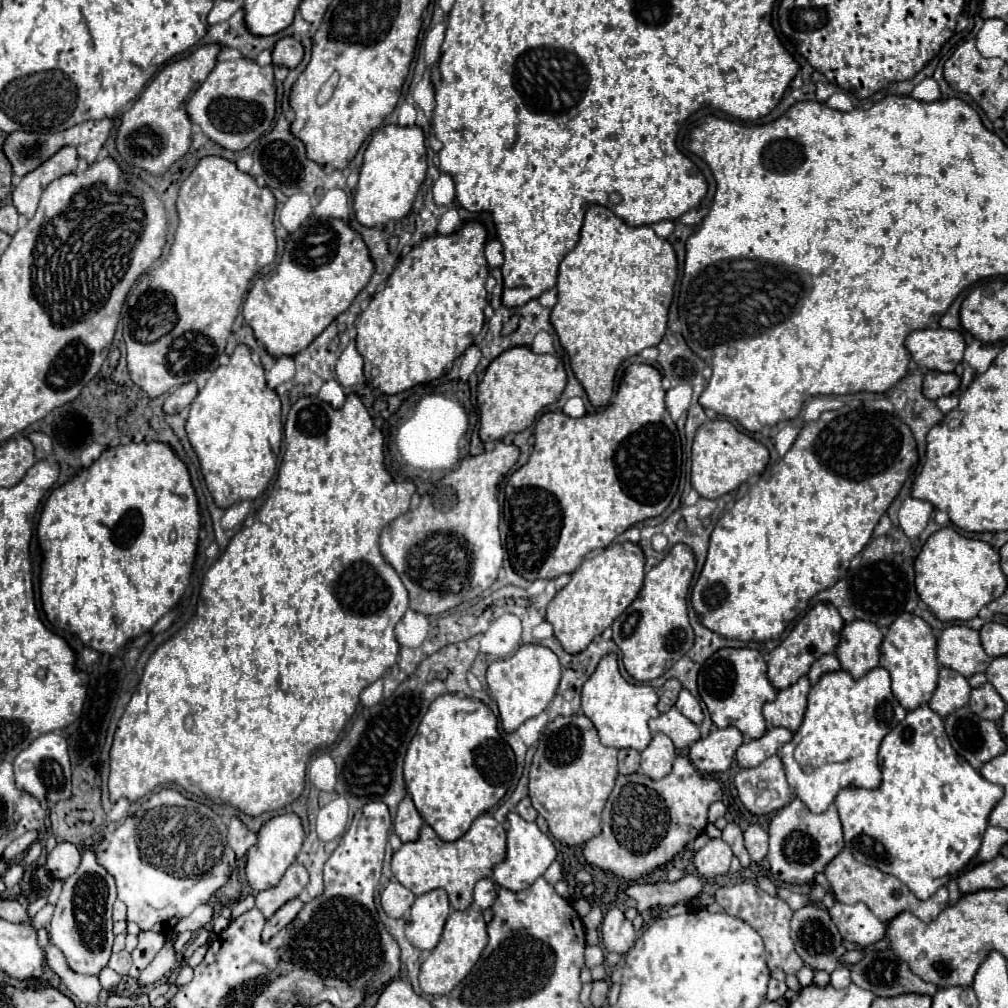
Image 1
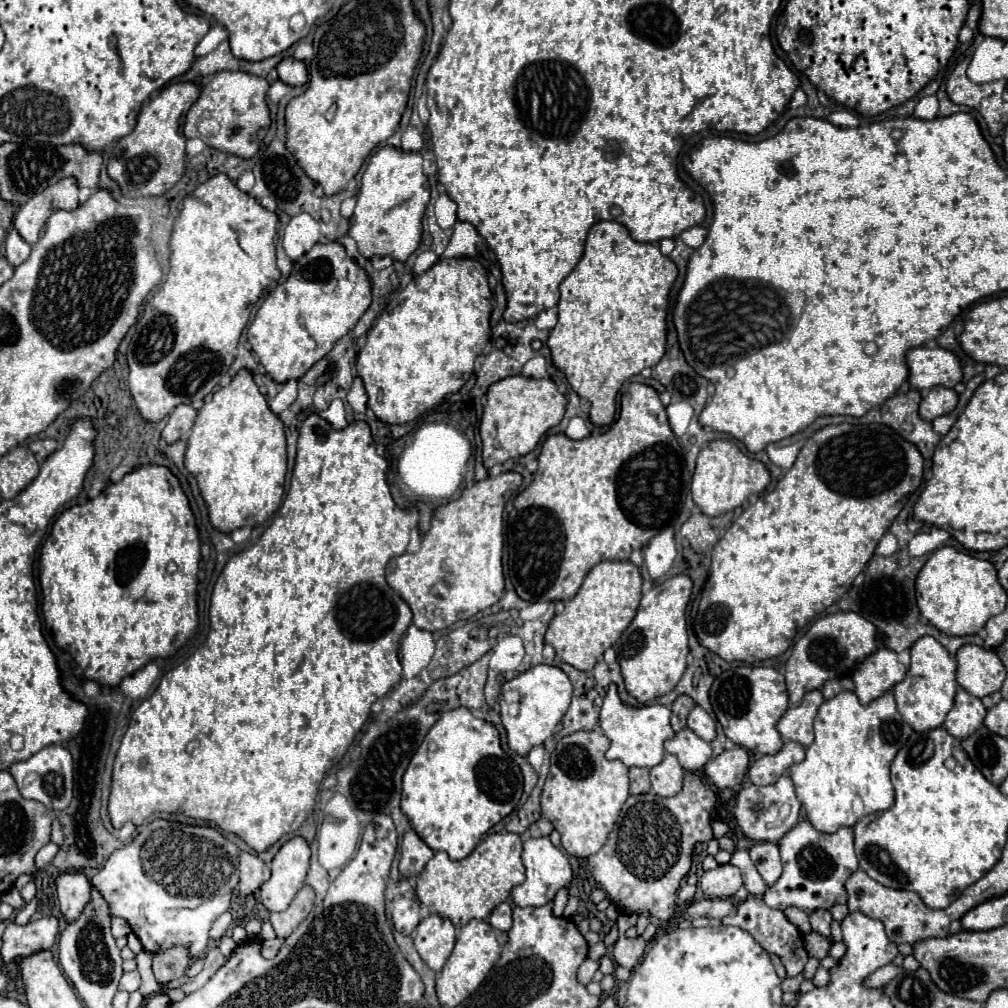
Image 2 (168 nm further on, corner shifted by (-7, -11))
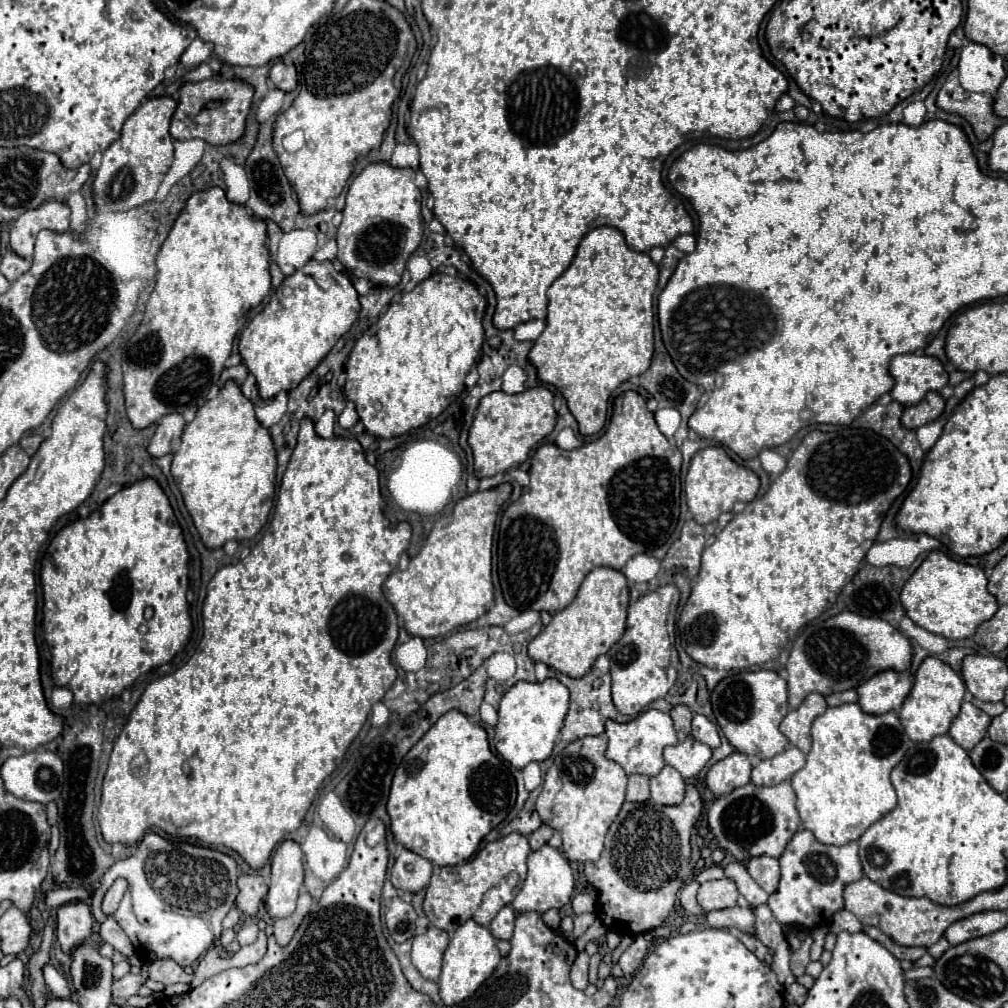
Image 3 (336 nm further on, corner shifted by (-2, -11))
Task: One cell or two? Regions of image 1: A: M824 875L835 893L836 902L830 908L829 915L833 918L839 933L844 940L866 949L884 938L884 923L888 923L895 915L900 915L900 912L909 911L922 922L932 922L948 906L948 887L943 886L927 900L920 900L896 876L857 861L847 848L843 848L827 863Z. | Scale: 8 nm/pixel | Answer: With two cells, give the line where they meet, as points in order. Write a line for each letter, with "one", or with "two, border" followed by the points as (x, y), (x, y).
A: two, border (836, 901), (849, 904), (861, 901), (883, 923)

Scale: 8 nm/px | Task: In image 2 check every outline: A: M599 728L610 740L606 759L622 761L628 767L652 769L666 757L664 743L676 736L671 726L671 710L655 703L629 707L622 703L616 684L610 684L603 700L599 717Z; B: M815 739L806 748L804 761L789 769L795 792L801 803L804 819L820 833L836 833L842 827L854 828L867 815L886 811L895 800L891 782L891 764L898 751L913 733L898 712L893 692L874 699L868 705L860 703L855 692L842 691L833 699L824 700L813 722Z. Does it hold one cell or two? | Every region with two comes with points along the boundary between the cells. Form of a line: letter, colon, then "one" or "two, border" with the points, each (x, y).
A: one
B: one

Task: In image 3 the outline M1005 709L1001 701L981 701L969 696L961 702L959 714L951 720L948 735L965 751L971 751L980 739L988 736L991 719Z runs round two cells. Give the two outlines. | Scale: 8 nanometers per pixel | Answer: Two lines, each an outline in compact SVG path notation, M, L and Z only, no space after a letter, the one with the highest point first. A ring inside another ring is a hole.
M969 696L971 703L975 704L975 707L981 709L981 711L987 713L989 717L993 718L1000 713L1005 711L1006 706L1001 701L996 702L988 702L988 701L981 701L981 699L976 699L975 697Z
M964 699L959 714L951 720L948 735L965 751L971 751L980 739L988 736L991 719L987 713L975 707L970 699Z

